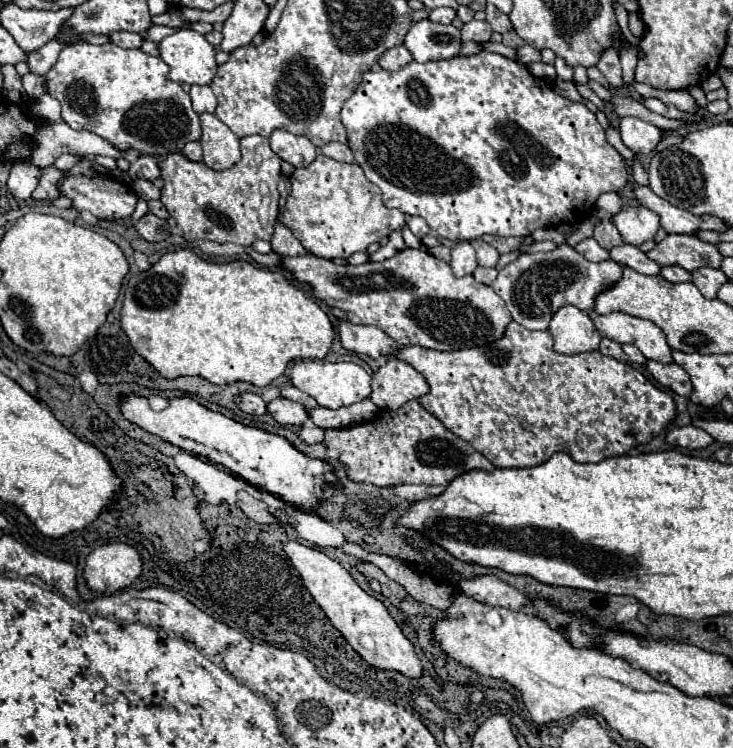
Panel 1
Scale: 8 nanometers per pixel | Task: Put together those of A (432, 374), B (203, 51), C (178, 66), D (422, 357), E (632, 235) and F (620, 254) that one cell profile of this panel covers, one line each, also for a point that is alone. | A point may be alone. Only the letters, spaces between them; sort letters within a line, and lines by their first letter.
A D
B C
E
F

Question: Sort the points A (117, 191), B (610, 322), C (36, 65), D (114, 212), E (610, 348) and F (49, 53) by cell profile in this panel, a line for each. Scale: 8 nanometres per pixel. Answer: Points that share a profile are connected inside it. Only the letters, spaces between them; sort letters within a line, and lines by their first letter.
A D
B
C F
E

